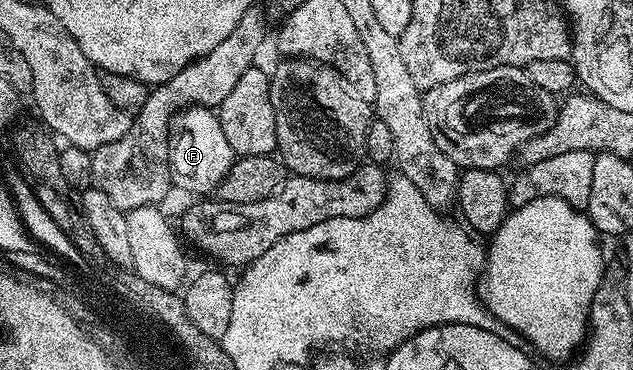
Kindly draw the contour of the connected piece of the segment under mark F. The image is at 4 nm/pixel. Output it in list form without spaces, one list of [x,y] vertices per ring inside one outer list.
[[[186,107],[173,116],[169,129],[169,174],[174,188],[209,193],[221,184],[231,169],[235,156],[217,120],[216,110],[208,107]]]

